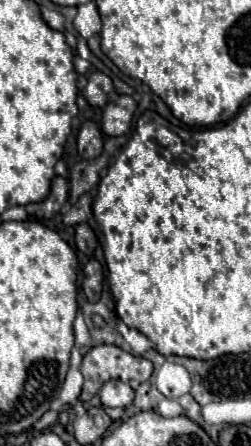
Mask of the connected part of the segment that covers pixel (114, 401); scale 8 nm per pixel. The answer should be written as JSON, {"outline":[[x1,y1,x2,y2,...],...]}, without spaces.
{"outline":[[106,381,100,389,100,399,104,407,128,407,134,401,134,391,128,383]]}

